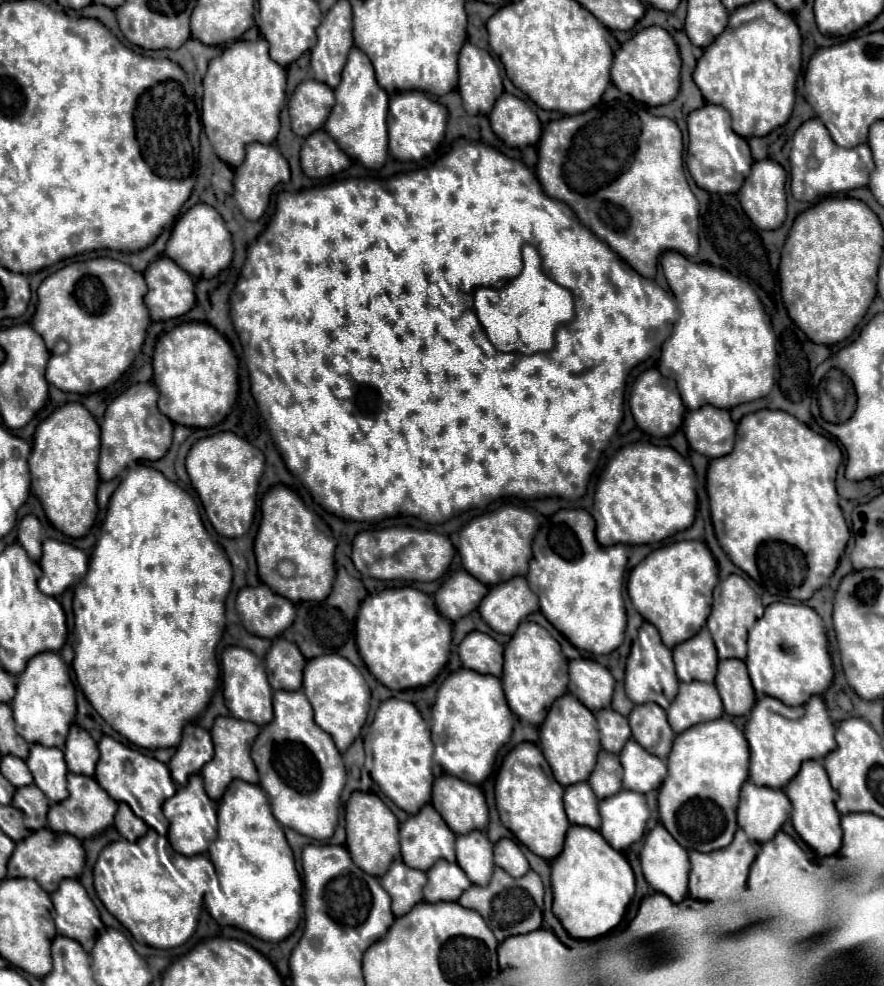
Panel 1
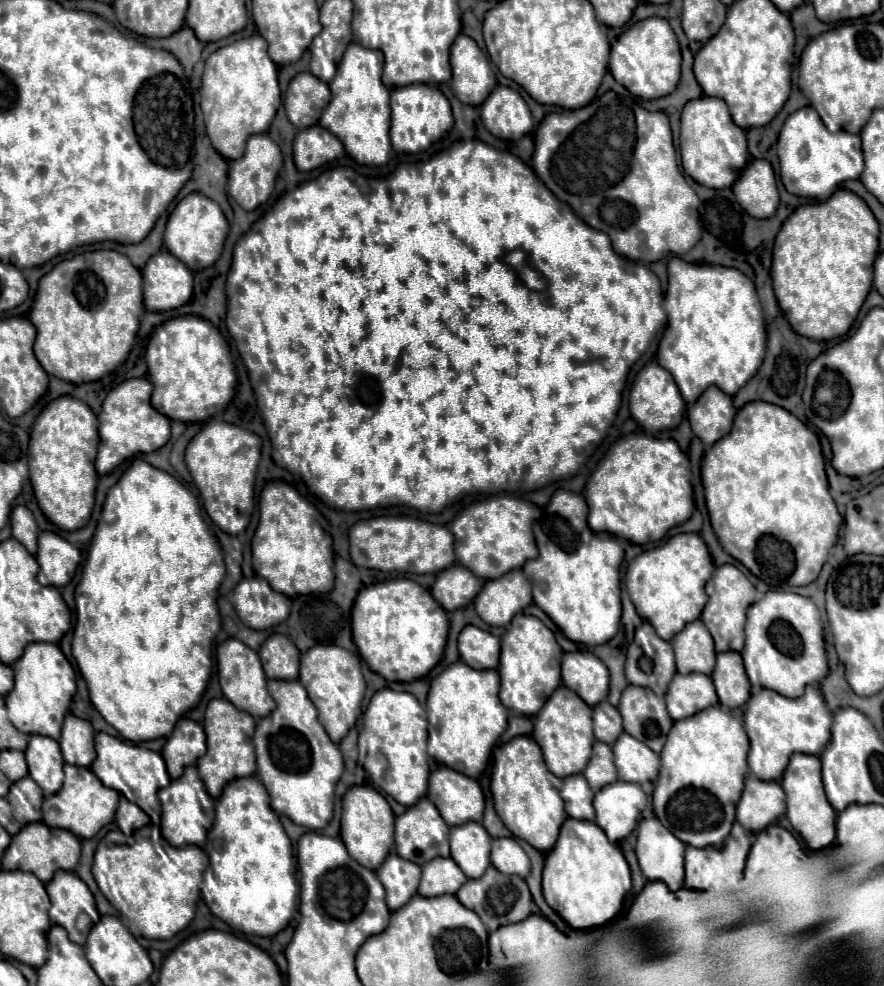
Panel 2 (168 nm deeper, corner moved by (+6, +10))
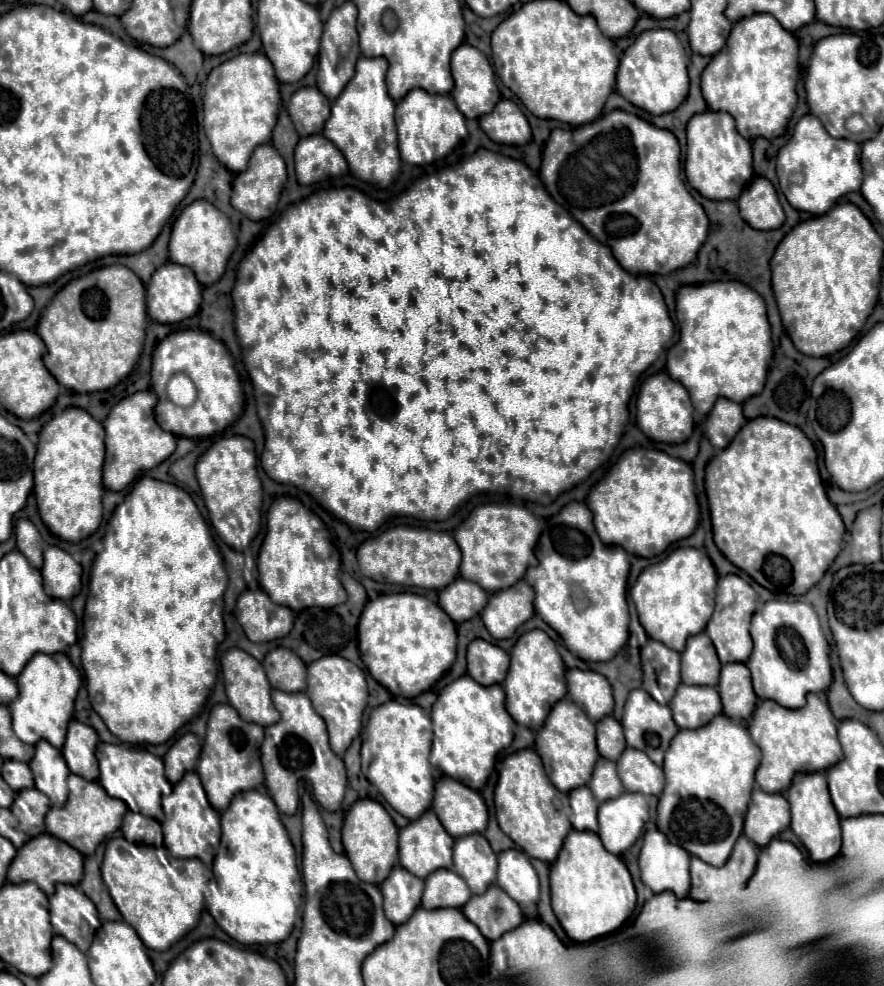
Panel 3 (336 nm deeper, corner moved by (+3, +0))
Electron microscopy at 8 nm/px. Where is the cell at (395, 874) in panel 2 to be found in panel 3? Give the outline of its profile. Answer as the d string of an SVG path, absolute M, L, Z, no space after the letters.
M402 866L392 868L390 876L380 884L384 894L384 912L392 924L404 924L412 912L420 906L424 892L424 880L416 878L412 872Z

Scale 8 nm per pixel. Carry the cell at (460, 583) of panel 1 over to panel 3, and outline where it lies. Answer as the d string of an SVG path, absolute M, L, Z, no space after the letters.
M460 576L456 578L456 582L452 582L452 586L446 586L438 598L442 610L456 624L474 618L478 612L482 612L486 602L488 594L480 586L476 586L476 582L468 582Z

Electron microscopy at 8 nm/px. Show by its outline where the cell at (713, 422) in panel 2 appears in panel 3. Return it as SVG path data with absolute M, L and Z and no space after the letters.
M718 398L716 406L712 408L712 414L706 418L706 434L716 448L726 448L730 440L736 436L736 432L744 426L746 418L742 414L742 406L728 400Z

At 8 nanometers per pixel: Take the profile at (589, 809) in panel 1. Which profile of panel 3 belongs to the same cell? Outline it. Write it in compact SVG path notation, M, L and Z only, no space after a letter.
M580 786L576 790L568 792L570 798L570 822L576 830L590 830L598 832L598 822L596 822L596 810L598 802L592 798L592 792L588 786Z

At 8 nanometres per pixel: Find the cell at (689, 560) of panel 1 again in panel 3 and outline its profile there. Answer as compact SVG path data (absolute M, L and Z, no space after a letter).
M676 548L666 560L644 568L636 584L630 588L630 596L646 634L652 640L664 642L668 648L682 652L686 640L700 634L712 616L717 580L708 554L698 548Z

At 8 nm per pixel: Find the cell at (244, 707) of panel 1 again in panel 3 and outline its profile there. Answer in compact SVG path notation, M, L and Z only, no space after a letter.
M230 648L222 656L222 674L224 674L228 700L238 710L240 718L244 718L246 722L256 722L260 726L270 726L272 722L280 720L280 712L274 708L274 704L270 700L268 678L264 674L262 664L256 658L252 658L248 652L244 652L240 648Z

